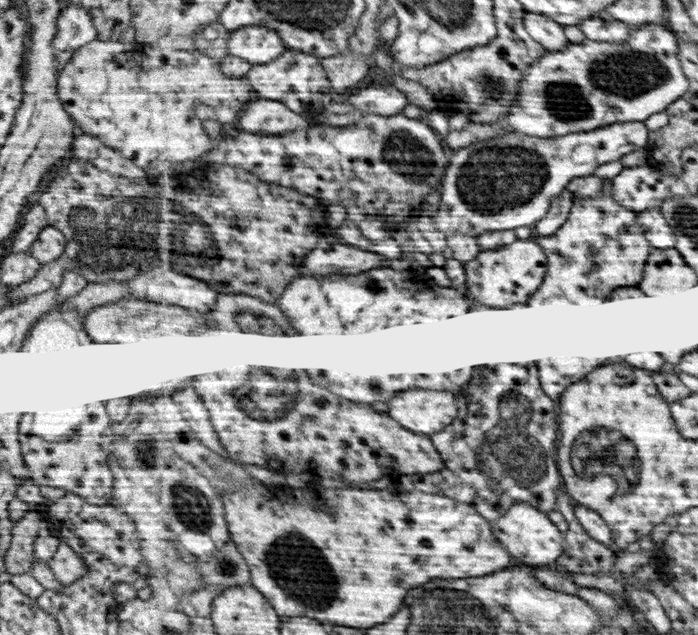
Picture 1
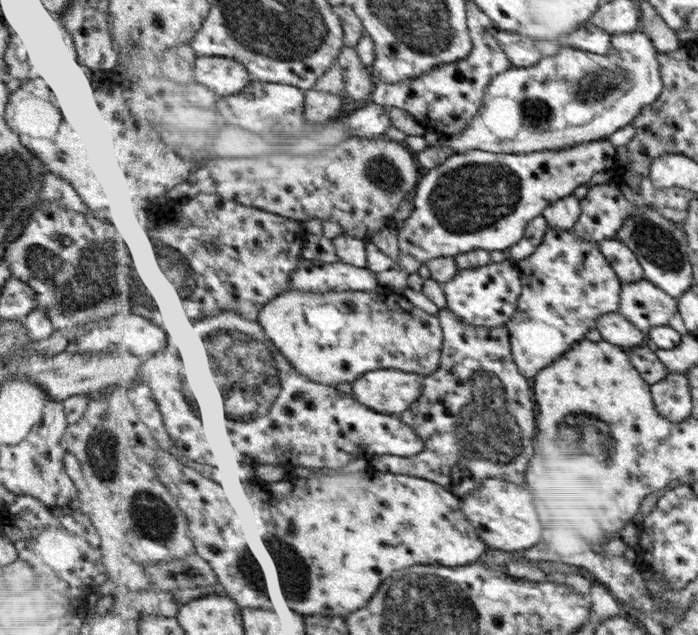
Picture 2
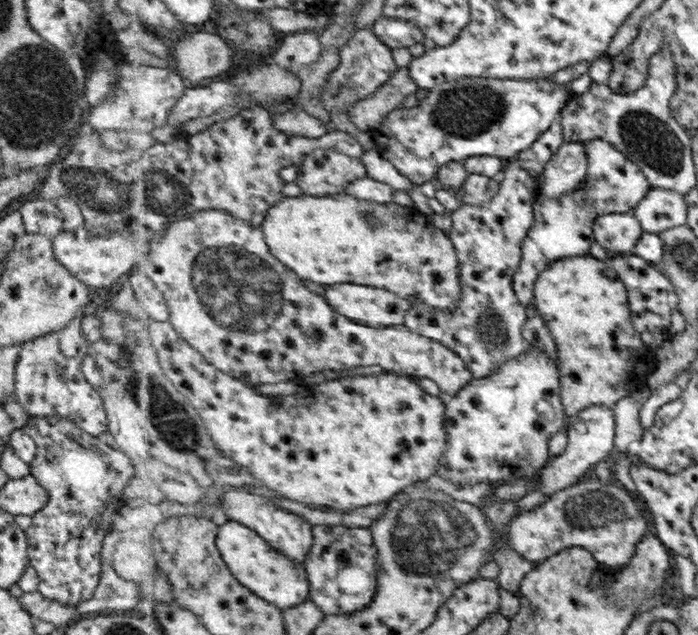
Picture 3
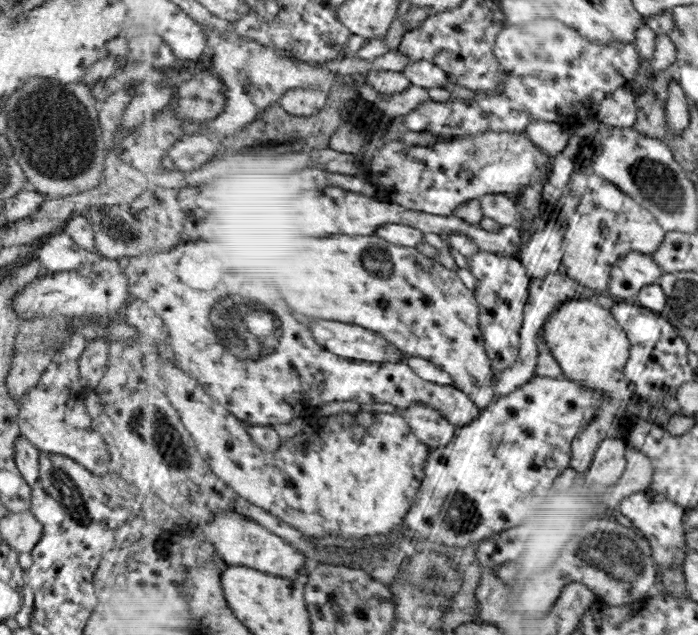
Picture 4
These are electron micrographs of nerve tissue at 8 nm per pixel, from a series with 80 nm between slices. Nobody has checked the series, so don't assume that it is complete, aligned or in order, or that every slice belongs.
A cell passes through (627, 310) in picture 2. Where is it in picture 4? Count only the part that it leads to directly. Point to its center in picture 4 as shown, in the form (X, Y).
(683, 252)

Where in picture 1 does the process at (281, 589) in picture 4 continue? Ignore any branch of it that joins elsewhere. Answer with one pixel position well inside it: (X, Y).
(249, 623)

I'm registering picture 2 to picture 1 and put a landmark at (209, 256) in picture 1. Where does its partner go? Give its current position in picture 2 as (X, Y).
(185, 287)

